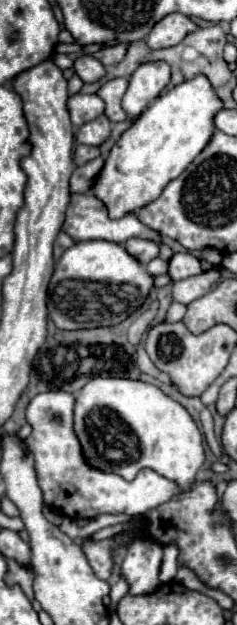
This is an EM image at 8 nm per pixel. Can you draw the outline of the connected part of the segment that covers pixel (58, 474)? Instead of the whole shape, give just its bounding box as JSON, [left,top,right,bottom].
[24,391,182,519]

